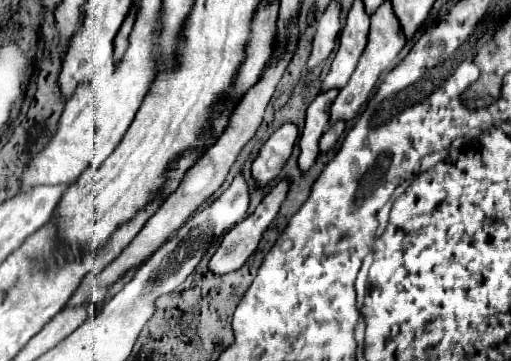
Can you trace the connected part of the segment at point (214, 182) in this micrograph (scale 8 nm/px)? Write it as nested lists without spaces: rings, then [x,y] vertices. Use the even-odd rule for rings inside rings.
[[[294,19],[294,21],[292,21],[292,27],[290,27],[290,33],[288,33],[288,37],[286,37],[286,53],[278,59],[278,63],[276,63],[274,67],[270,67],[270,69],[264,73],[264,79],[262,79],[262,81],[258,81],[252,89],[248,89],[248,93],[244,95],[244,101],[240,101],[240,109],[236,109],[236,113],[234,113],[234,117],[232,117],[228,129],[226,129],[224,135],[220,137],[220,141],[218,141],[212,149],[208,149],[208,151],[192,165],[192,169],[188,169],[188,173],[184,173],[184,177],[182,177],[182,181],[180,181],[176,193],[172,193],[170,197],[164,199],[164,203],[158,207],[158,213],[154,213],[154,215],[148,219],[148,223],[140,229],[140,233],[132,239],[132,243],[128,243],[128,247],[126,247],[104,271],[100,271],[100,273],[88,273],[88,275],[84,277],[84,281],[82,281],[80,287],[76,289],[74,297],[68,299],[66,307],[70,307],[70,305],[92,305],[92,309],[96,309],[96,301],[104,301],[104,297],[108,297],[108,285],[112,285],[112,283],[116,283],[120,277],[124,277],[124,273],[128,273],[128,269],[134,269],[134,267],[142,265],[144,261],[148,261],[148,259],[154,255],[154,251],[156,251],[174,231],[178,231],[178,229],[184,225],[184,221],[186,221],[188,217],[192,217],[192,213],[194,213],[208,197],[212,197],[212,195],[222,187],[222,183],[226,181],[226,177],[228,177],[228,173],[230,173],[230,167],[234,165],[238,153],[240,153],[242,147],[256,135],[256,129],[258,129],[260,123],[262,123],[264,109],[266,109],[266,105],[268,105],[268,101],[270,101],[270,97],[272,97],[272,93],[274,93],[274,89],[276,89],[276,85],[278,85],[282,73],[286,71],[286,67],[288,67],[288,63],[290,63],[290,59],[292,59],[292,55],[294,55],[294,51],[296,51],[298,35],[300,35],[298,19]]]

